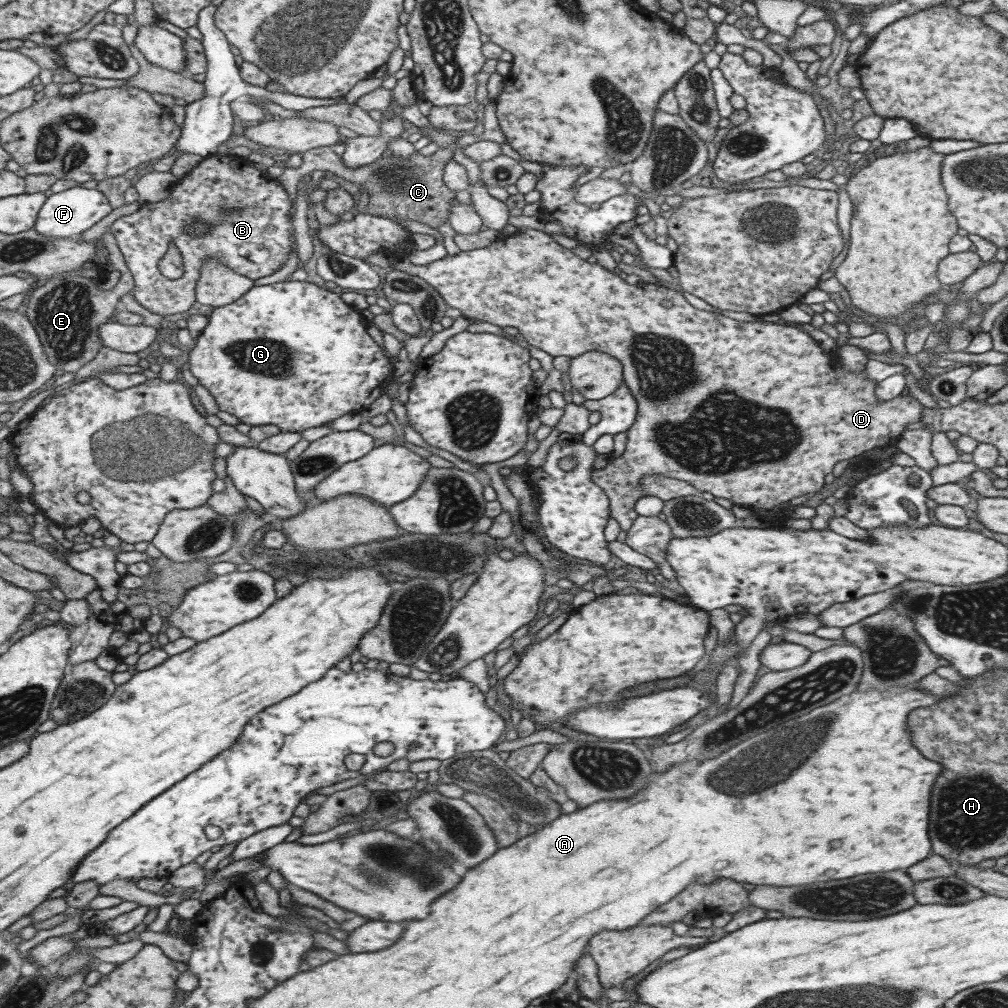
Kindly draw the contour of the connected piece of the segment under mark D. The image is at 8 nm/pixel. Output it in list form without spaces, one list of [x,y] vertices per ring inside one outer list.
[[[523,228],[518,234],[500,237],[498,240],[483,248],[461,251],[456,255],[430,262],[426,265],[413,264],[408,257],[392,261],[392,268],[402,270],[412,276],[418,276],[433,286],[446,301],[449,307],[458,308],[466,318],[476,321],[482,320],[504,326],[518,328],[519,334],[529,345],[540,348],[552,357],[566,356],[570,359],[578,358],[586,352],[602,352],[616,358],[623,366],[623,382],[631,390],[632,396],[637,402],[637,415],[634,424],[627,430],[627,441],[624,452],[618,458],[610,459],[606,467],[592,469],[592,479],[606,493],[609,500],[609,513],[617,520],[621,530],[627,530],[632,526],[637,512],[634,510],[636,501],[645,496],[643,489],[643,476],[647,474],[661,474],[668,478],[683,480],[694,486],[699,493],[710,492],[715,497],[726,498],[734,504],[748,504],[748,508],[754,513],[764,514],[768,518],[775,514],[789,513],[786,502],[794,496],[804,496],[810,492],[816,493],[824,486],[825,476],[833,472],[835,464],[840,460],[849,460],[862,452],[878,448],[880,446],[895,443],[906,430],[907,424],[918,422],[923,413],[924,406],[921,402],[910,397],[907,392],[894,397],[892,400],[879,400],[875,394],[878,383],[866,379],[865,370],[850,372],[844,370],[836,360],[836,354],[826,354],[826,350],[800,327],[783,322],[767,323],[764,321],[744,322],[725,317],[716,312],[696,309],[690,305],[682,293],[670,289],[658,283],[640,283],[630,285],[612,270],[602,267],[598,263],[588,263],[580,259],[570,249],[556,243],[548,233],[540,230]]]

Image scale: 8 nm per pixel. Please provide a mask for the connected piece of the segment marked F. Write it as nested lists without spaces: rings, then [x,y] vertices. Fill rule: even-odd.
[[[77,185],[47,197],[33,230],[38,234],[45,234],[52,238],[70,238],[71,236],[81,235],[92,228],[113,210],[108,198],[105,194],[102,194],[102,191],[97,188],[88,189]]]

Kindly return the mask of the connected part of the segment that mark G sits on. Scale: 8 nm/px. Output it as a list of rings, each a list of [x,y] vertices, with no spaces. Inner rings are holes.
[[[318,280],[252,287],[232,304],[214,307],[208,320],[183,362],[190,366],[199,384],[214,396],[219,410],[236,416],[242,424],[273,424],[281,432],[331,425],[348,412],[368,409],[376,398],[385,394],[392,380],[390,356],[368,334],[366,319],[360,311],[344,303],[340,294],[328,291]]]

